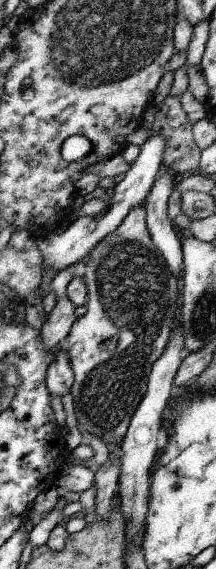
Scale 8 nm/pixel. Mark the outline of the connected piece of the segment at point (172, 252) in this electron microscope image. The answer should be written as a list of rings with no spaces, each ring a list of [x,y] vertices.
[[[162,168],[158,173],[149,195],[143,202],[147,214],[147,229],[151,235],[151,241],[159,249],[159,253],[165,259],[167,267],[175,277],[182,277],[183,257],[182,247],[172,220],[167,216],[167,201],[174,190],[178,178],[174,172]]]

